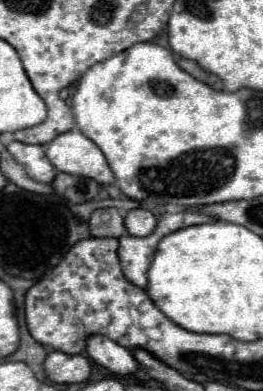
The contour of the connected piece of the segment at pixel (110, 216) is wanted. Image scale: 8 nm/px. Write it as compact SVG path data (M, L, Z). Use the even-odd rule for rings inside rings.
M97 209L89 217L91 237L121 237L125 235L123 217L117 209Z

